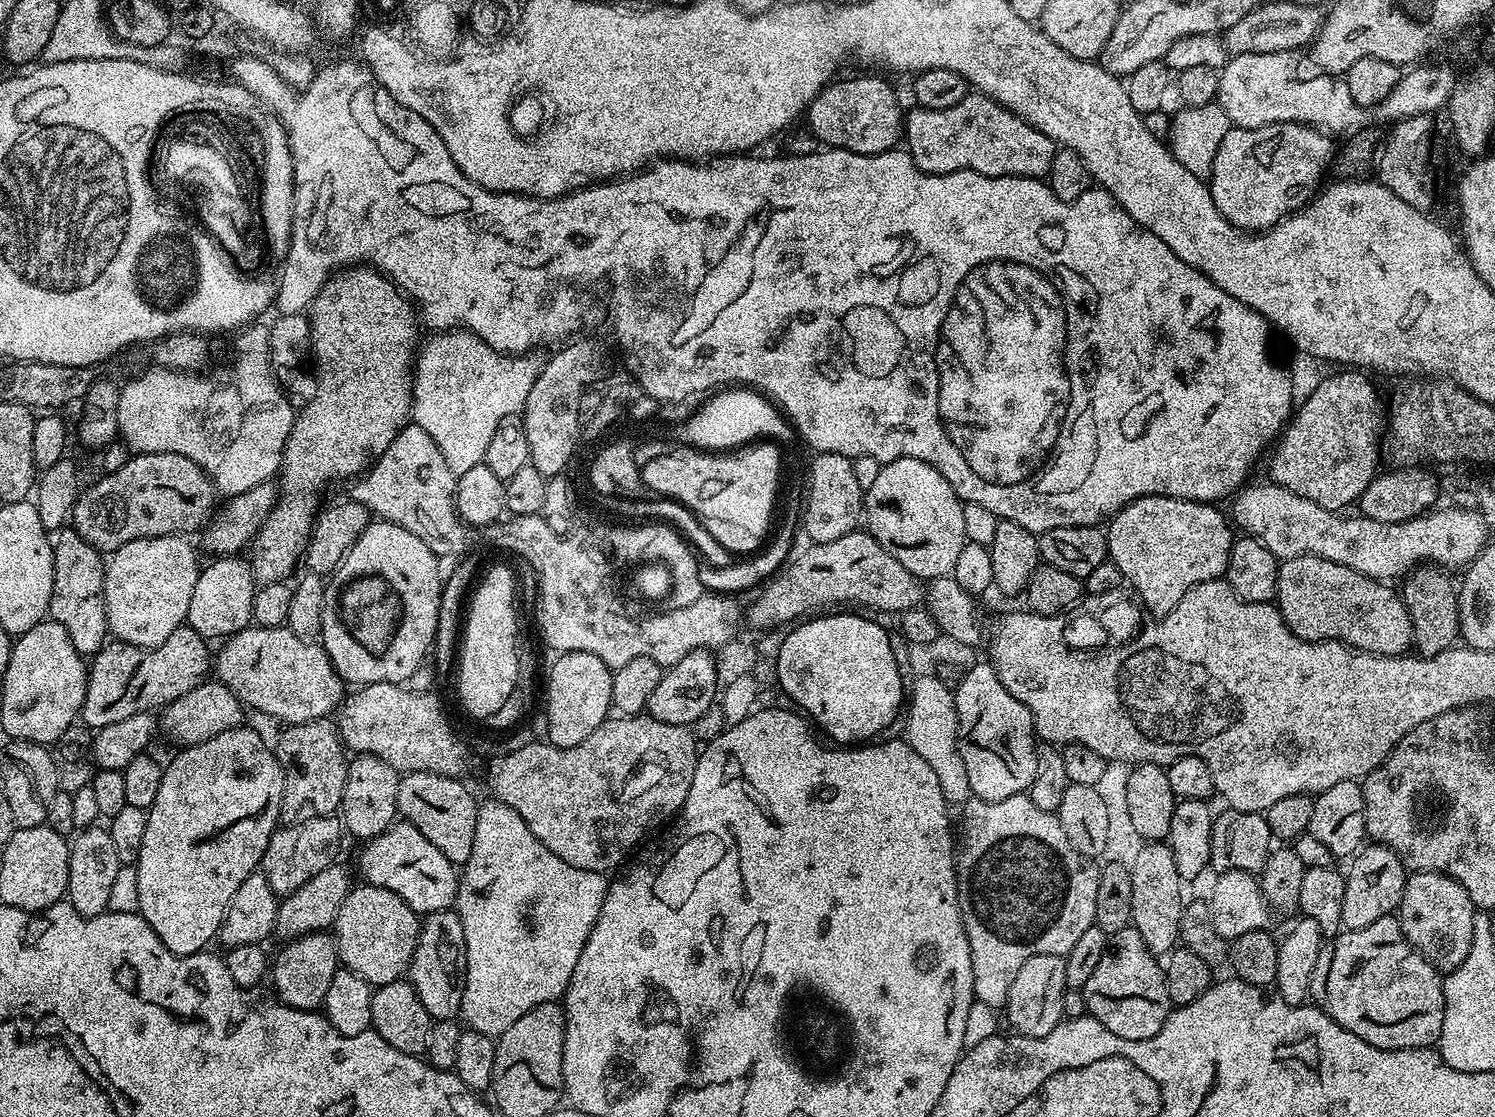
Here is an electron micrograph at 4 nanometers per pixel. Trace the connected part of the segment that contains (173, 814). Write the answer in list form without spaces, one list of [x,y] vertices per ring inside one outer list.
[[[248,727],[231,728],[201,744],[181,747],[177,751],[180,753],[172,761],[167,761],[164,764],[162,786],[158,786],[158,798],[154,798],[152,807],[147,809],[146,834],[142,838],[142,850],[134,865],[138,874],[139,915],[143,916],[144,921],[154,930],[154,934],[158,934],[158,938],[166,946],[166,950],[170,950],[174,956],[193,956],[196,952],[205,951],[211,945],[208,943],[217,939],[224,915],[228,913],[228,907],[234,894],[240,889],[242,882],[246,882],[250,873],[261,867],[266,846],[281,819],[280,803],[284,797],[284,773],[280,770],[279,759],[269,745],[268,748],[264,745],[263,738],[254,729]]]

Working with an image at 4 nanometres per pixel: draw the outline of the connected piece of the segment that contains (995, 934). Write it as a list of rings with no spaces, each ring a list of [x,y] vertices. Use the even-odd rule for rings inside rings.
[[[1021,794],[1014,798],[1002,798],[1002,802],[986,802],[969,798],[962,806],[964,812],[964,837],[959,837],[958,851],[955,853],[956,858],[956,889],[958,890],[958,906],[962,914],[962,922],[966,930],[966,938],[970,942],[970,958],[974,966],[974,990],[976,999],[986,1002],[986,1006],[999,1009],[1007,1005],[1008,995],[1010,994],[1010,982],[1014,982],[1014,974],[1026,966],[1030,958],[1038,954],[1054,954],[1055,956],[1067,956],[1069,950],[1082,938],[1082,933],[1096,923],[1094,914],[1094,898],[1098,898],[1098,878],[1100,873],[1097,865],[1089,857],[1083,856],[1074,846],[1070,846],[1070,838],[1066,838],[1066,830],[1062,830],[1059,815],[1043,812],[1030,802],[1027,794]]]

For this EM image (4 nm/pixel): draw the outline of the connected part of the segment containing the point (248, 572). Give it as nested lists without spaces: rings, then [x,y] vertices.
[[[243,555],[217,556],[209,561],[201,567],[198,582],[194,582],[194,595],[190,597],[186,624],[205,641],[220,642],[253,623],[252,607],[258,585],[252,565]]]

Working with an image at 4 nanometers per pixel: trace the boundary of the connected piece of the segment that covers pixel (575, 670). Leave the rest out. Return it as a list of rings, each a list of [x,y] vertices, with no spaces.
[[[565,652],[557,655],[548,673],[548,736],[547,743],[559,748],[578,746],[603,720],[609,719],[612,708],[612,674],[605,662],[594,653]]]

